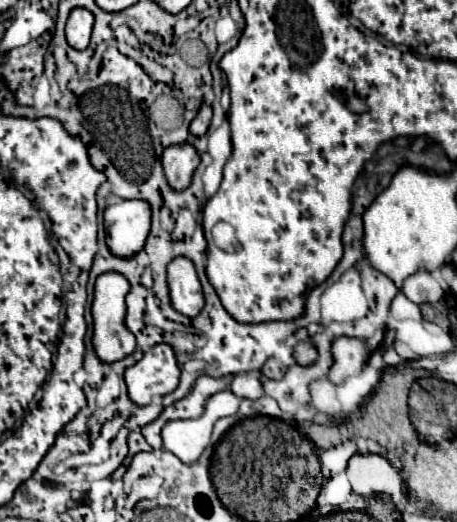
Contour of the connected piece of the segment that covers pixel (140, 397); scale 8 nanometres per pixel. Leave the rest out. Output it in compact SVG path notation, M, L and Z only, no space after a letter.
M167 343L153 345L143 357L125 371L129 397L137 405L147 405L151 397L171 393L179 383L179 365Z

